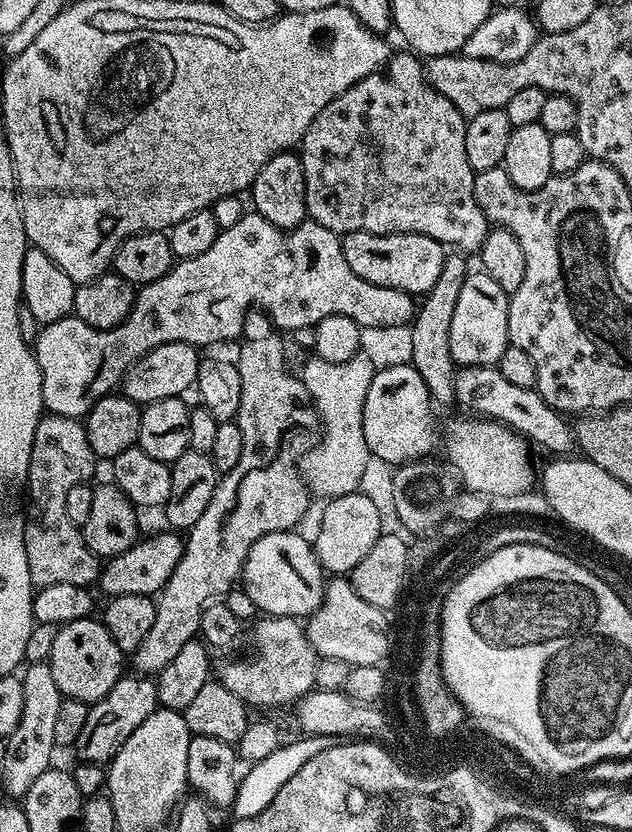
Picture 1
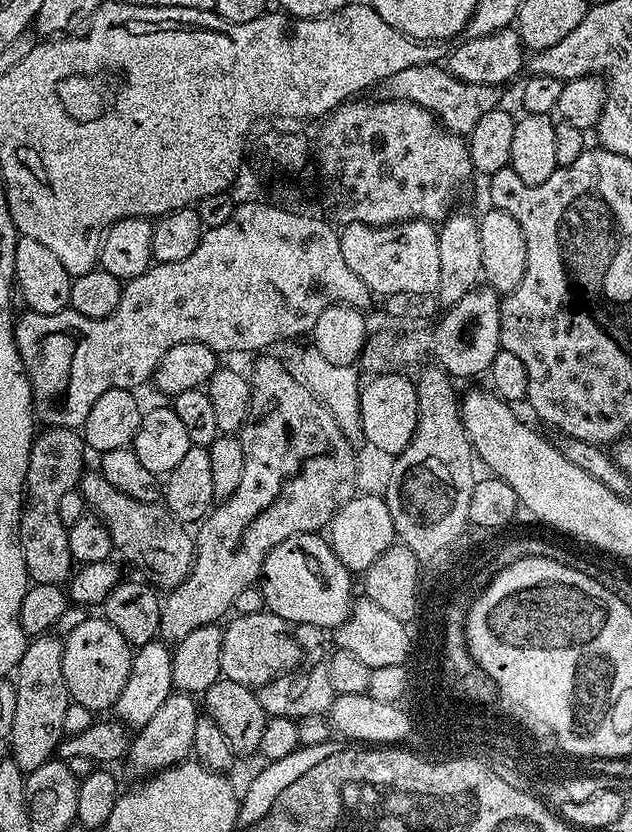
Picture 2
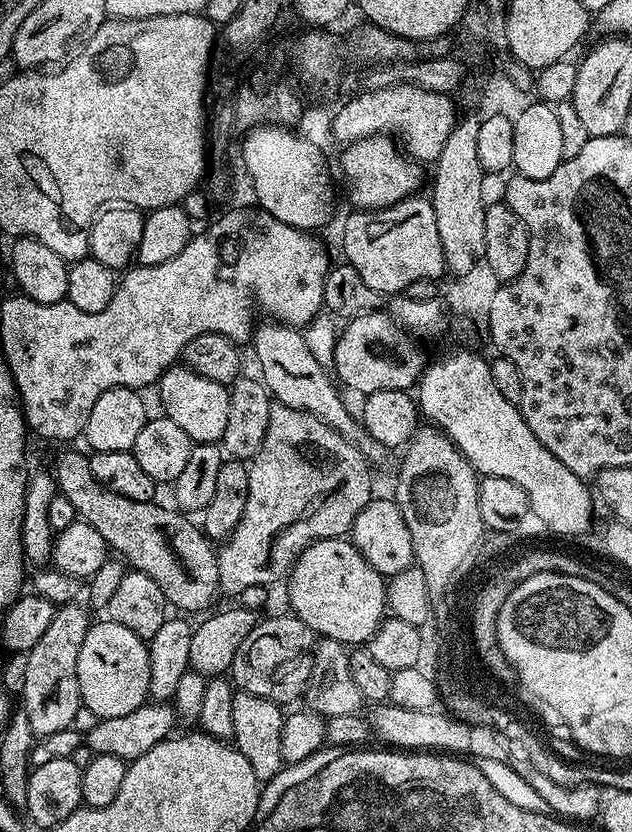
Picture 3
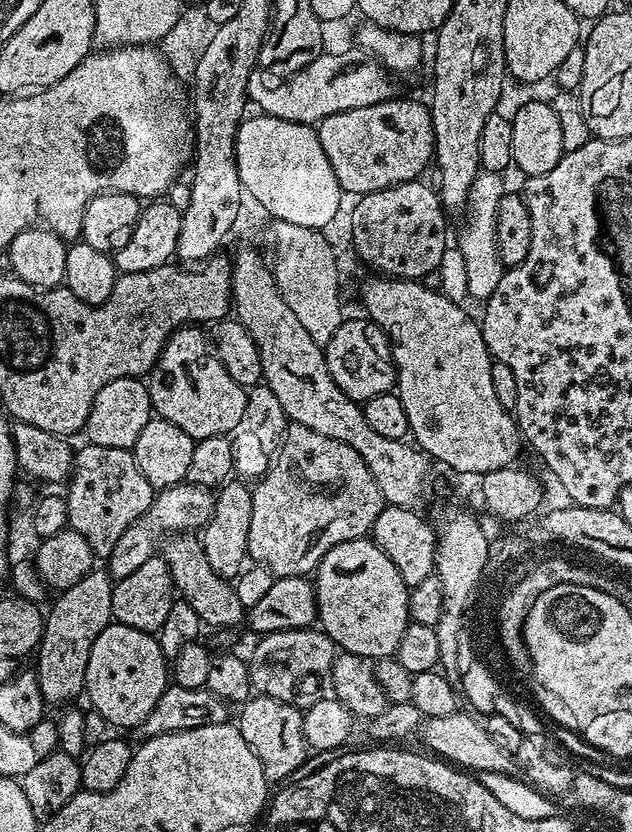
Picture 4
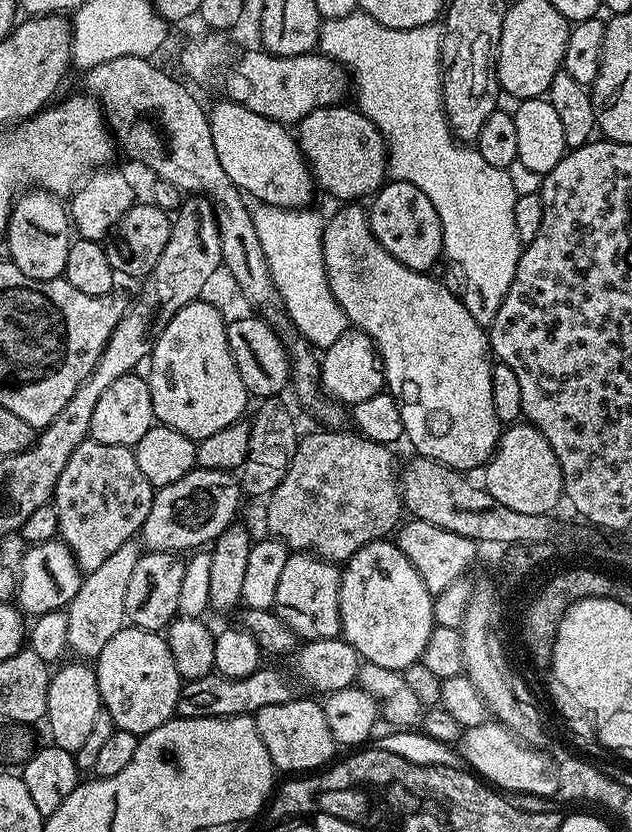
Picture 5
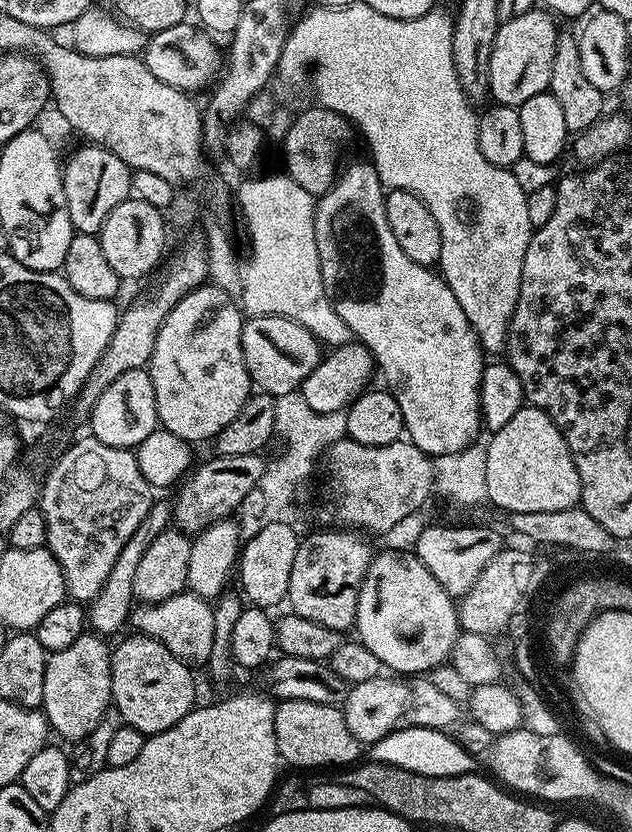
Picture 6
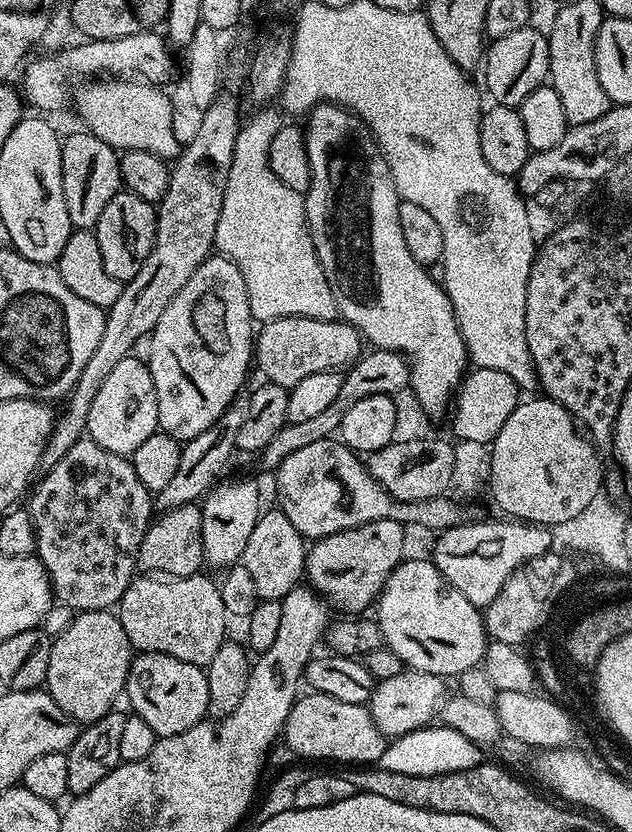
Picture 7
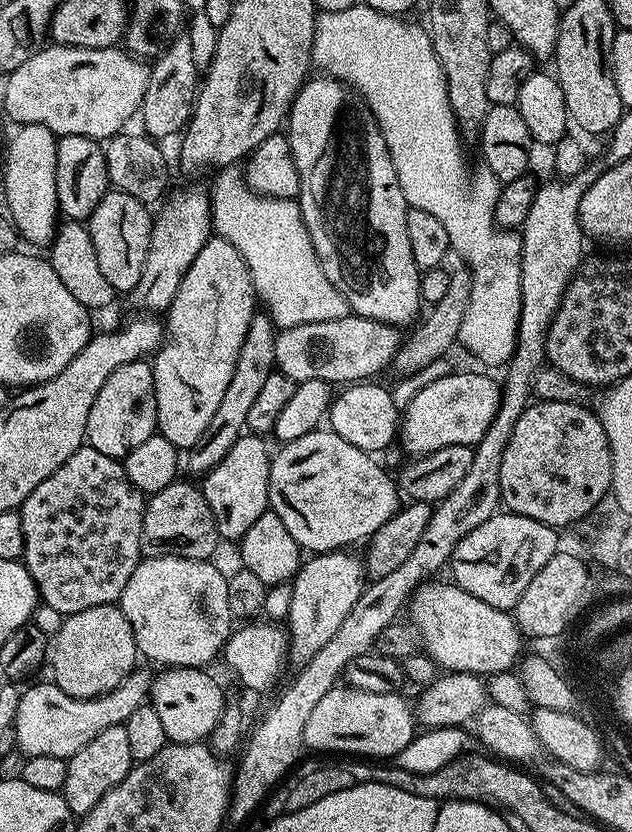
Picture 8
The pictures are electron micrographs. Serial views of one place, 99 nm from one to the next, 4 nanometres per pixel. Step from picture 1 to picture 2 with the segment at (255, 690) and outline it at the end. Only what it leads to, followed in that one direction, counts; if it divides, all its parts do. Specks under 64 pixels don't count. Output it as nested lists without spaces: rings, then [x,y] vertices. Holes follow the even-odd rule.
[[[310,623],[295,625],[294,635],[300,643],[301,664],[295,672],[285,676],[276,677],[268,685],[257,691],[263,710],[269,716],[290,717],[303,720],[308,716],[316,716],[331,709],[335,700],[335,692],[330,684],[329,664],[334,651],[334,644],[329,633],[320,627],[311,626]]]

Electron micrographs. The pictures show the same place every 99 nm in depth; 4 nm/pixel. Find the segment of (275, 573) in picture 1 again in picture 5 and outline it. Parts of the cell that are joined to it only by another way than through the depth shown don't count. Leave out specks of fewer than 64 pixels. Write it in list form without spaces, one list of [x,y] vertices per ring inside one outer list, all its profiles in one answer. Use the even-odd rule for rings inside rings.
[[[388,538],[370,542],[347,560],[340,574],[340,631],[343,639],[358,650],[361,661],[403,673],[404,669],[423,657],[426,642],[430,642],[430,634],[436,623],[433,599],[434,593],[397,544]]]

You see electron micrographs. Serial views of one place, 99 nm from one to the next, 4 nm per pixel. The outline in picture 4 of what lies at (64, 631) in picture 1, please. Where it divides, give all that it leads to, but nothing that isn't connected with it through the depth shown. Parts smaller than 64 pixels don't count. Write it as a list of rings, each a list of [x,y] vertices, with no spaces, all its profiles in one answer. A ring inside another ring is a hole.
[[[115,622],[107,624],[94,638],[94,646],[90,646],[90,662],[86,662],[86,678],[84,679],[84,692],[91,707],[113,729],[115,728],[132,728],[139,729],[140,723],[158,706],[158,698],[168,689],[170,683],[170,664],[162,654],[160,641],[153,633],[134,630],[125,624]]]

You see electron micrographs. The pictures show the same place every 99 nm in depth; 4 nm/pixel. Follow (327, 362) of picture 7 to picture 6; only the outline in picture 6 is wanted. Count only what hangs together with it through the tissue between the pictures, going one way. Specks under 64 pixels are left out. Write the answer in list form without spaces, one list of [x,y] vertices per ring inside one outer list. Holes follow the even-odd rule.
[[[248,316],[242,326],[242,358],[253,385],[268,396],[278,397],[299,389],[310,370],[320,364],[322,345],[310,330],[290,318]]]

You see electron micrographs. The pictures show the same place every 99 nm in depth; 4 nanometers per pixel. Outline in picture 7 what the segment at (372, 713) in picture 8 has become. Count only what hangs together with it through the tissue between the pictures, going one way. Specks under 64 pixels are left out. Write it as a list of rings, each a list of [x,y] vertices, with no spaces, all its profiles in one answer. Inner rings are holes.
[[[311,690],[305,691],[294,702],[284,723],[282,740],[283,743],[288,743],[288,748],[294,755],[301,756],[304,760],[337,760],[340,764],[360,764],[359,766],[375,765],[382,758],[386,745],[386,737],[378,730],[371,711],[365,705],[338,702],[338,698],[330,694]]]

